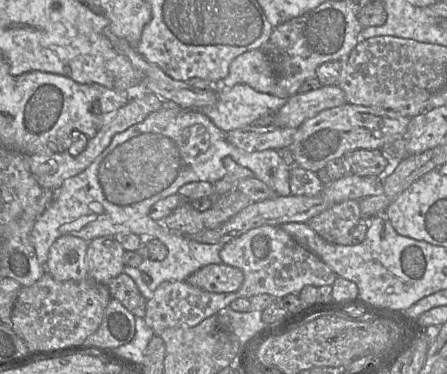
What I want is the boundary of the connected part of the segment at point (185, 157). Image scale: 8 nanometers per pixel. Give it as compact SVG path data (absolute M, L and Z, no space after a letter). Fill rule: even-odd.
M175 104L164 106L149 114L143 121L123 132L116 134L108 147L81 173L64 181L55 192L51 204L36 220L31 231L31 243L39 263L45 266L51 245L62 236L79 237L86 242L101 236L120 237L135 234L142 239L158 239L168 250L162 261L147 258L138 267L124 266L123 272L136 283L142 296L148 301L154 291L164 282L186 281L198 269L208 264L221 264L220 251L225 243L199 243L189 237L171 232L162 222L153 220L149 213L159 200L177 194L179 188L191 182L215 183L223 178L226 170L223 158L231 157L237 164L252 171L253 176L264 182L277 196L290 196L290 169L281 158L279 151L267 149L257 152L243 151L226 139L226 133L220 130L200 110L182 109Z

